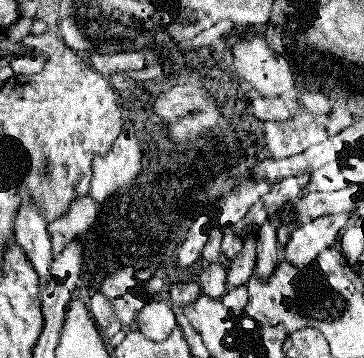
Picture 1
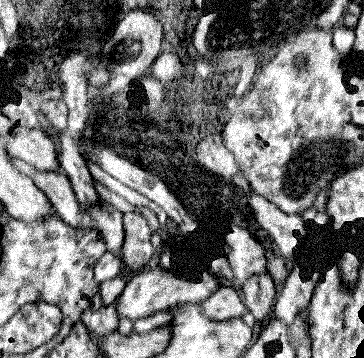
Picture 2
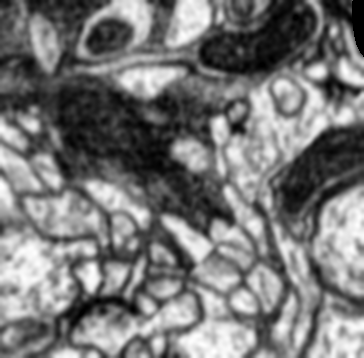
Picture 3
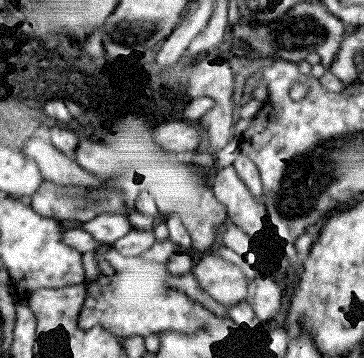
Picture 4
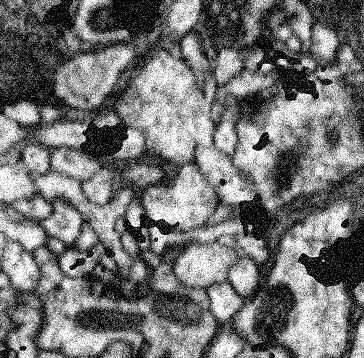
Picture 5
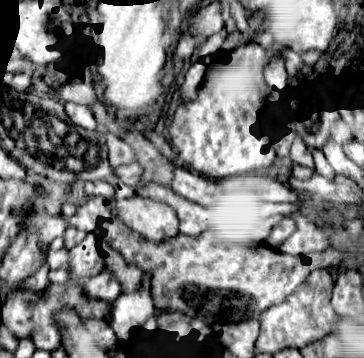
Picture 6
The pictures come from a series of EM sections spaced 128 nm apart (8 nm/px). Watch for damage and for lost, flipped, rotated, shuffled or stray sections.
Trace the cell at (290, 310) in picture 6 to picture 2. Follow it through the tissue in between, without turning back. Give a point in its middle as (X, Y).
(148, 293)

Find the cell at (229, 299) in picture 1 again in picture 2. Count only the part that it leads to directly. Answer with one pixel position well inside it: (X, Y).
(108, 268)

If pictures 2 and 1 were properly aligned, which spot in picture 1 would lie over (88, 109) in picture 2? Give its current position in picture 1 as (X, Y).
(289, 129)

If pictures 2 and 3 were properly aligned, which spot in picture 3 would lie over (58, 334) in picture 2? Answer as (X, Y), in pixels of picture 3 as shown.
(52, 343)

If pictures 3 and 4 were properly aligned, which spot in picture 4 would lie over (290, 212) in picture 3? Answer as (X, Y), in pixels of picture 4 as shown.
(289, 217)

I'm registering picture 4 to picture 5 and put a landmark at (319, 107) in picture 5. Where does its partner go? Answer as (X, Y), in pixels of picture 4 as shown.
(341, 126)

